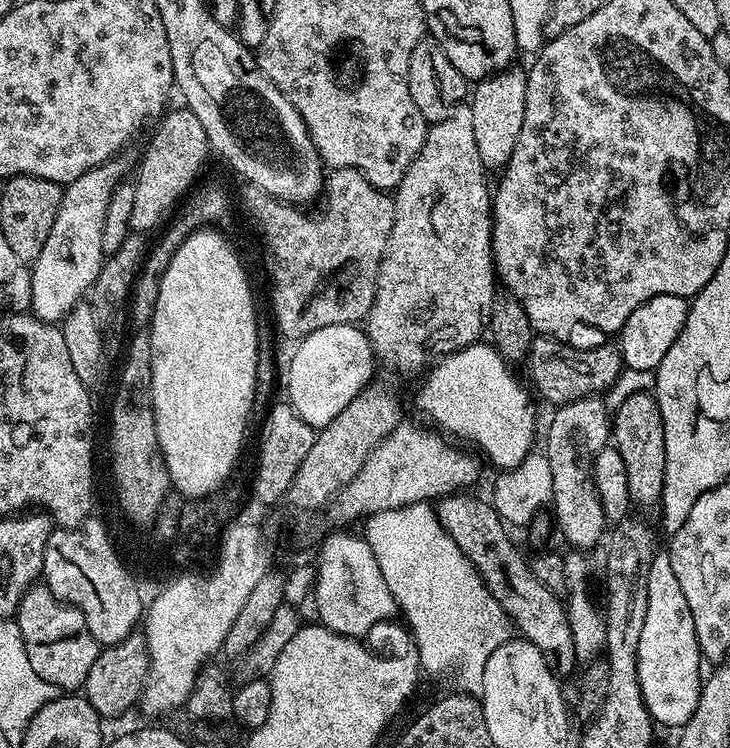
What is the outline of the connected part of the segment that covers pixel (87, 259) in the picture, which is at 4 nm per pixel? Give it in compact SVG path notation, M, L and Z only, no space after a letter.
M113 158L100 164L94 170L86 170L82 178L74 178L74 182L63 185L62 202L58 206L58 214L54 218L54 226L50 226L50 234L46 234L46 246L42 246L42 254L30 265L30 294L32 295L31 315L47 324L56 324L64 319L76 304L81 303L89 295L100 268L103 267L106 254L102 250L102 226L106 222L106 206L110 206L110 194L125 179L124 164L120 158Z

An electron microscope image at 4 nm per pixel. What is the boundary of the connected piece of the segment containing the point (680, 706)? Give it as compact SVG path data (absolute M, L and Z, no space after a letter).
M666 548L657 549L647 575L647 608L638 642L638 674L644 705L659 727L679 729L694 714L700 697L703 660L694 629L694 616L675 577L669 552Z

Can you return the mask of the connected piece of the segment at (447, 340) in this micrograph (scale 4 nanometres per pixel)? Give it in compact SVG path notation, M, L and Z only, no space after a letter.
M467 103L457 104L455 110L442 122L431 125L426 134L426 142L422 142L422 150L410 162L402 182L394 190L396 209L394 210L394 226L390 230L390 242L386 246L386 254L380 263L376 279L376 297L366 317L368 340L372 344L372 352L381 365L384 364L392 372L420 372L437 363L452 352L462 350L466 346L477 343L480 335L488 332L488 323L492 307L498 295L498 277L494 271L492 259L492 196L490 184L486 177L486 169L482 158L478 158L478 146L474 142L474 125L470 119L470 107Z

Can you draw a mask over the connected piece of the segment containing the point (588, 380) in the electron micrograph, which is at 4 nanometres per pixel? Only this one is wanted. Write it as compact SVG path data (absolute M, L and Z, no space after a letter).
M537 335L533 339L526 367L532 378L531 387L540 391L544 400L549 400L552 406L578 402L587 396L604 394L625 369L624 359L615 343L600 344L597 348L567 348L563 339L555 336Z

